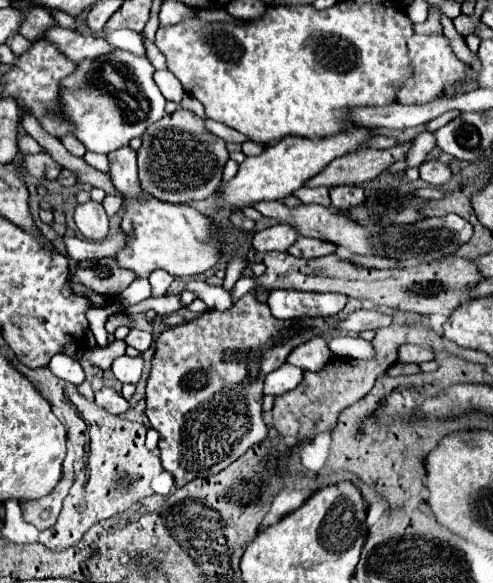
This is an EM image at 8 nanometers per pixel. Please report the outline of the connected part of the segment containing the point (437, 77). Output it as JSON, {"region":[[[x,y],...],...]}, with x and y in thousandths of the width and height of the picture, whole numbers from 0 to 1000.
{"region":[[[872,57],[872,60],[836,60],[828,67],[828,94],[832,94],[832,118],[836,129],[815,142],[803,156],[803,177],[815,180],[860,180],[901,163],[901,156],[921,153],[937,139],[953,132],[953,115],[937,108],[917,81],[913,67],[901,57]]]}

